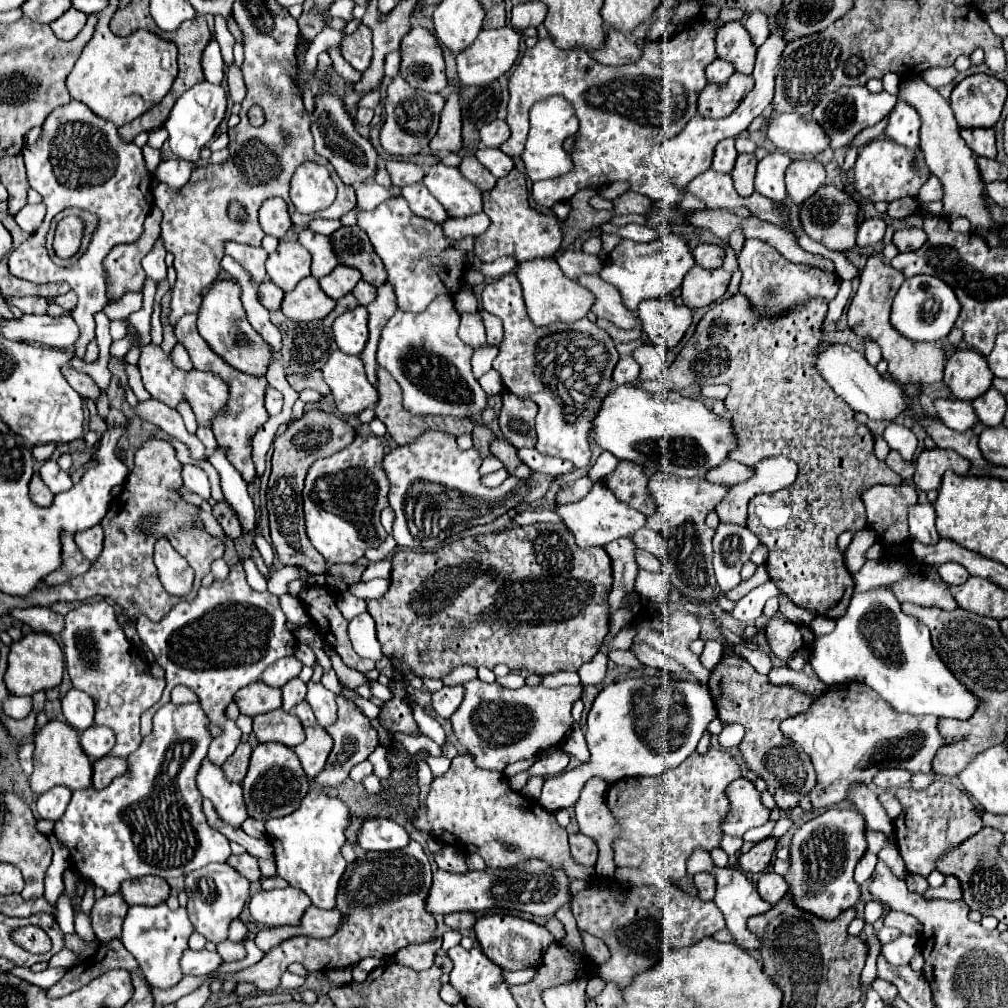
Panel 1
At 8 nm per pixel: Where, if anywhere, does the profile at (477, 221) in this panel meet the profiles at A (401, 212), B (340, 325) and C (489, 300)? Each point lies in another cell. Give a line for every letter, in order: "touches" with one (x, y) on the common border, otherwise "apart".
A: touches (454, 238)
B: apart
C: apart

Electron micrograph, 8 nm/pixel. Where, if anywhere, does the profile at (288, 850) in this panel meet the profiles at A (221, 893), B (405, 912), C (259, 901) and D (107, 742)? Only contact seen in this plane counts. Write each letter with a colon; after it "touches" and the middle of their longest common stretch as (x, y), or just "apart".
A: apart
B: touches (338, 885)
C: touches (303, 892)
D: apart

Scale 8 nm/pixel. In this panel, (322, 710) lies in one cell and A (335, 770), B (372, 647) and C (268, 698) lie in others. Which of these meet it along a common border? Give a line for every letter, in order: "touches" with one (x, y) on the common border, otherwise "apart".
A: touches (336, 712)
B: apart
C: apart

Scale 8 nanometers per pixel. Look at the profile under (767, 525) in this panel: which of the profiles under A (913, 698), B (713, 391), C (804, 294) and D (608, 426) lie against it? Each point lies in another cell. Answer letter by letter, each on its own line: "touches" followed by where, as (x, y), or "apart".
A: touches (847, 607)
B: touches (717, 384)
C: touches (780, 314)
D: touches (733, 435)

